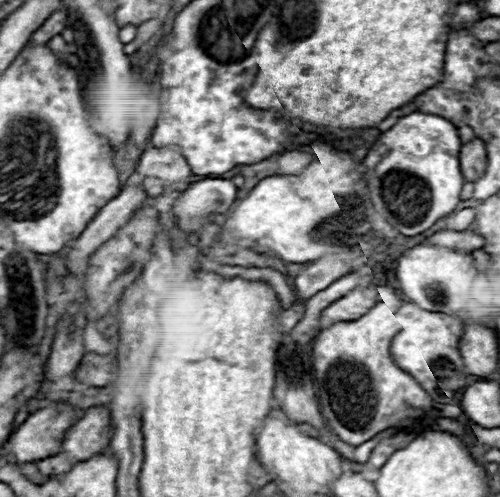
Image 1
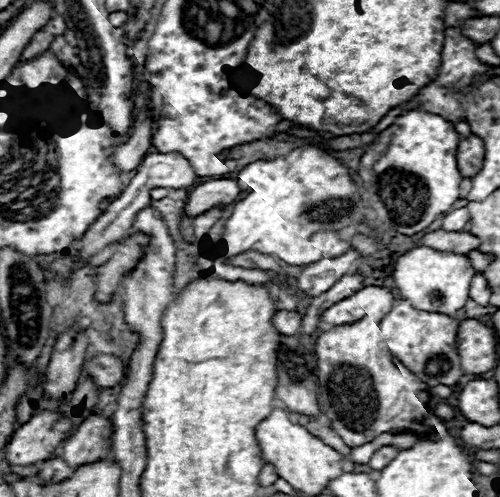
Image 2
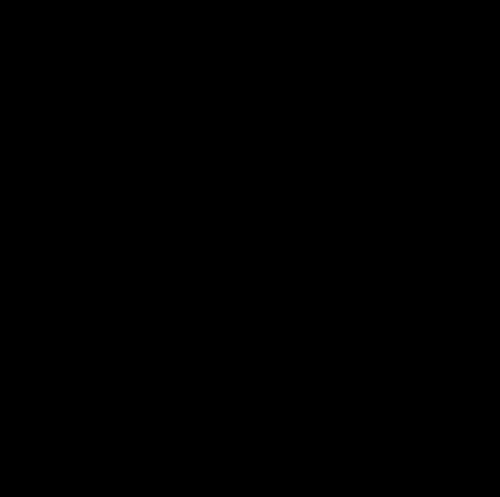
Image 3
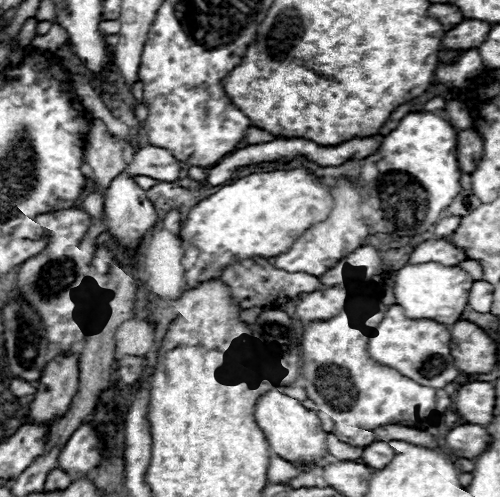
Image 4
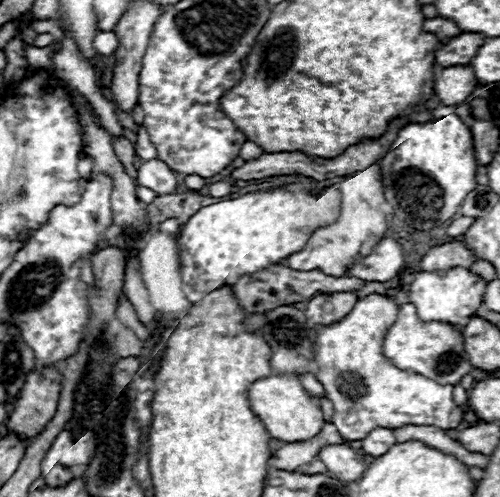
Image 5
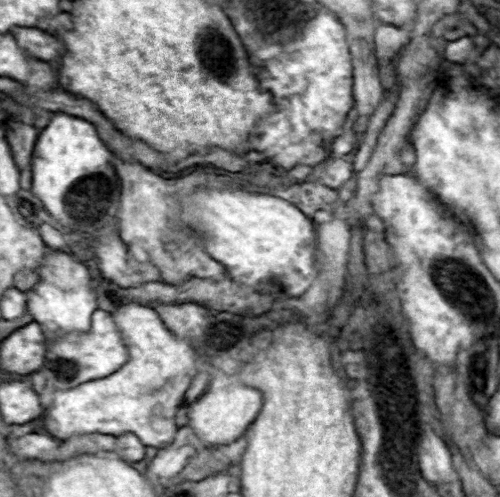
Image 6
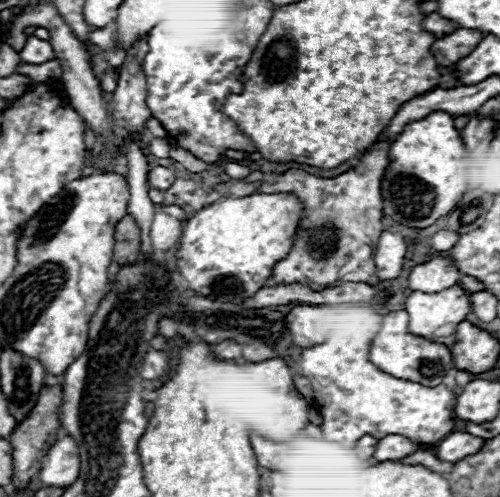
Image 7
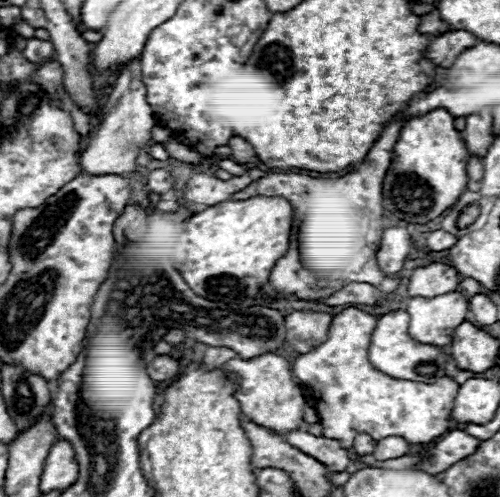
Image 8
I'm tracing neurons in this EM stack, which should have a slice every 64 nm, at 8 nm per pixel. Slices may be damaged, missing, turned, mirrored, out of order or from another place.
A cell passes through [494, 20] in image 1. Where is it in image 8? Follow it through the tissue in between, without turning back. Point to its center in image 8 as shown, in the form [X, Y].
[445, 50]

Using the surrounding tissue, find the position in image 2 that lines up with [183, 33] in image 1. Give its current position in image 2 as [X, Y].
[172, 16]

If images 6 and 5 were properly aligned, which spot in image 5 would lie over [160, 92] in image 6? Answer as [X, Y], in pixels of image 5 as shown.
[331, 99]

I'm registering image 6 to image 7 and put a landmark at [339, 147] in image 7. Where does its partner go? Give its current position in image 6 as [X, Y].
[160, 147]

